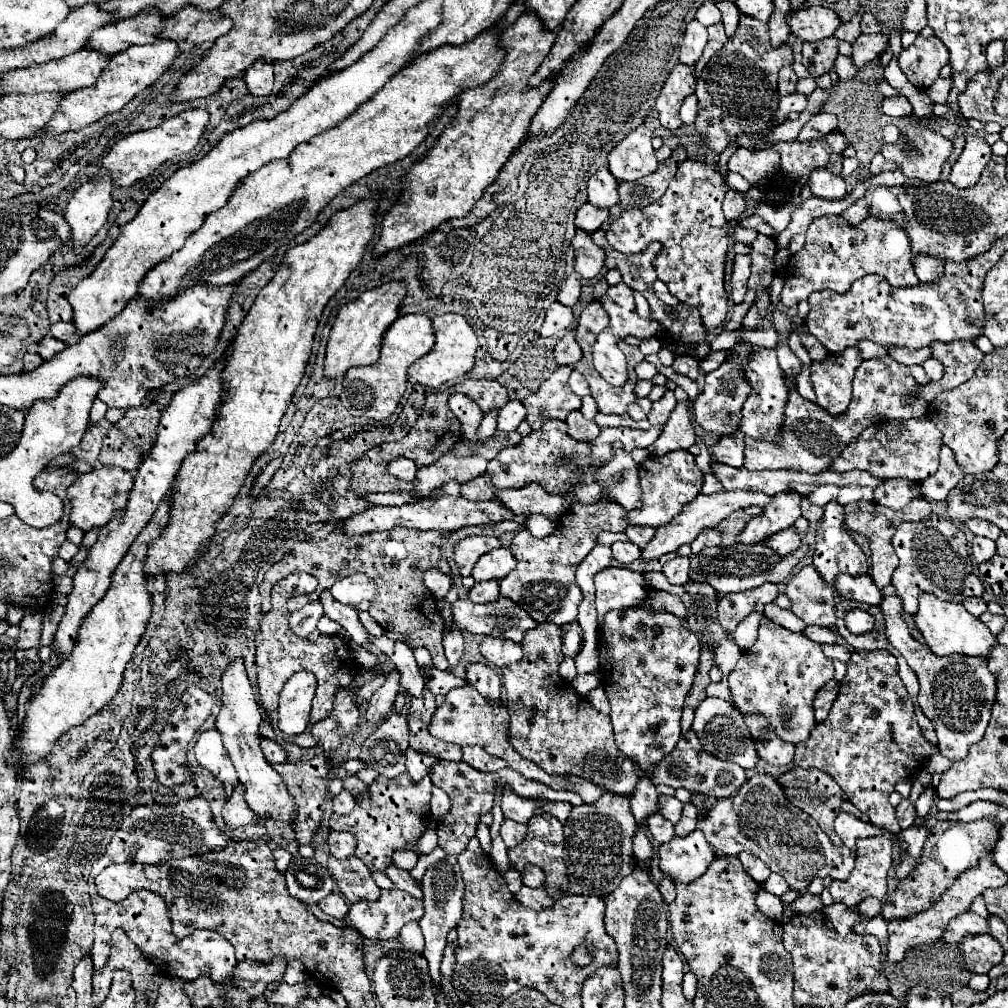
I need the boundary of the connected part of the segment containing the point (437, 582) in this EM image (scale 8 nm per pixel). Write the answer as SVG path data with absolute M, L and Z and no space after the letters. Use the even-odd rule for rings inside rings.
M430 569L428 573L424 573L424 583L426 583L426 587L428 587L438 599L444 597L444 595L450 591L450 587L452 587L450 577L446 577L444 573L440 573L438 569Z

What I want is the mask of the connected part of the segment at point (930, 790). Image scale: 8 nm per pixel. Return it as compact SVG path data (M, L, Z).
M928 785L926 789L924 789L924 793L918 797L918 801L916 801L916 821L914 821L914 825L916 827L924 827L924 819L928 817L928 813L930 813L930 809L932 809L932 805L934 805L934 799L936 799L936 789L932 787L932 785Z

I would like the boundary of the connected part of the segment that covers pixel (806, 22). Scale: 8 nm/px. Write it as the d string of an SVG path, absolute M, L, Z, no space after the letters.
M826 7L798 9L792 11L792 15L788 17L788 27L792 35L806 43L830 37L838 25L840 25L838 15Z

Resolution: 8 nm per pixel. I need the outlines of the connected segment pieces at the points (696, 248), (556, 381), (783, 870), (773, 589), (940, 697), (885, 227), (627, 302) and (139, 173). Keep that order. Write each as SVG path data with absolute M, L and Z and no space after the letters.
M686 159L678 165L678 171L662 199L642 209L624 211L606 231L610 247L624 255L642 253L652 241L662 243L662 249L654 257L658 279L666 285L686 285L686 291L694 291L694 307L700 307L706 333L720 327L728 315L724 263L732 239L728 235L728 221L722 213L726 191L726 177L714 165Z
M558 367L538 389L538 393L532 393L522 401L528 411L526 421L534 431L538 431L548 419L564 421L570 411L580 409L580 397L568 389L570 373L572 367Z
M756 773L750 777L736 795L716 803L698 821L698 829L716 857L738 857L742 851L748 851L760 857L772 873L782 875L790 889L800 893L808 891L810 881L816 877L844 881L854 869L856 853L846 845L834 845L812 817L792 807L772 775Z
M766 583L744 593L732 593L718 601L718 621L728 631L734 633L736 625L750 613L764 611L764 605L778 597L780 589L776 583Z
M896 595L884 597L880 607L886 621L888 641L904 655L910 669L918 677L920 683L918 705L936 729L940 753L946 755L950 761L964 759L968 747L984 737L986 725L990 721L990 709L996 697L996 677L994 673L988 671L986 657L966 657L966 655L938 657L926 645L918 643L910 635L910 625L904 619L902 601Z
M840 215L818 217L806 231L806 245L788 261L788 273L784 279L784 289L780 293L780 303L784 307L794 307L802 299L808 299L810 293L822 289L846 293L856 279L870 273L882 275L892 287L918 285L918 277L914 275L910 259L910 239L896 221L866 217L856 227L852 227L844 223Z
M612 285L600 299L602 307L606 309L610 323L606 331L602 333L612 343L618 343L620 339L634 335L634 337L662 337L670 335L660 323L642 319L634 309L634 299L630 295L630 289L626 285Z
M190 109L190 111L184 111L184 113L176 115L176 117L166 119L166 123L156 127L156 129L132 133L132 135L124 137L124 139L120 139L120 141L116 141L112 145L108 155L102 159L102 167L100 167L98 173L108 171L116 187L130 187L138 179L148 177L162 163L166 163L166 161L170 161L170 159L174 159L178 155L190 153L198 145L204 129L208 125L208 119L210 119L210 115L204 109Z

